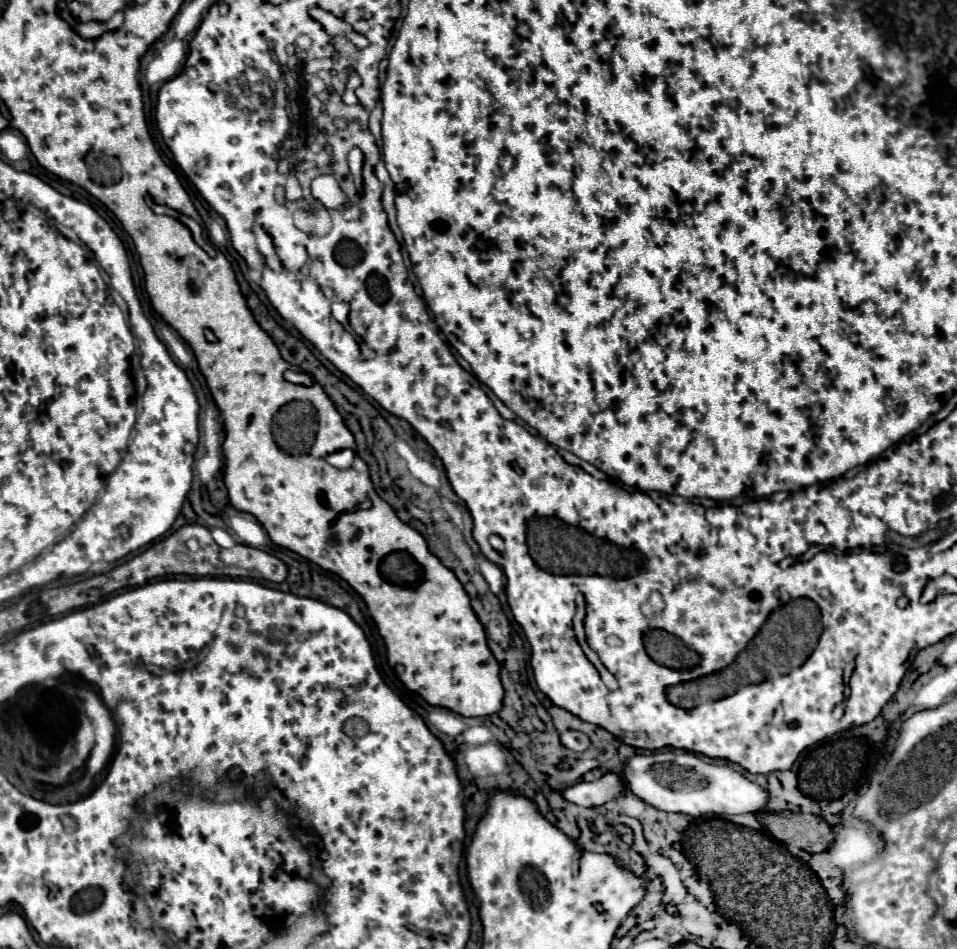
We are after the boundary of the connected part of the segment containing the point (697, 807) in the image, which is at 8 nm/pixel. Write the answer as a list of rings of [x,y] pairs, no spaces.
[[[665,751],[653,755],[635,755],[625,763],[623,779],[627,787],[645,803],[661,809],[683,813],[693,819],[705,813],[715,815],[743,815],[743,813],[765,813],[769,805],[769,791],[749,781],[729,765],[705,763],[689,751]]]

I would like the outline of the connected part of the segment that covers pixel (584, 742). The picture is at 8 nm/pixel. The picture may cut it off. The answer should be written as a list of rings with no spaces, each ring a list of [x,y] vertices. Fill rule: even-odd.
[[[567,731],[561,737],[561,743],[571,751],[587,751],[591,747],[591,739],[581,731]]]

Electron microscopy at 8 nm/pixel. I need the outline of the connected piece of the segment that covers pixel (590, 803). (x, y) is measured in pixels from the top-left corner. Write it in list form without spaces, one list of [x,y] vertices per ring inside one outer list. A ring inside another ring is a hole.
[[[605,773],[601,779],[593,783],[577,783],[571,785],[569,791],[563,791],[563,799],[581,807],[597,807],[607,801],[619,799],[625,791],[623,779],[617,773]],[[573,787],[573,791],[571,791]]]

